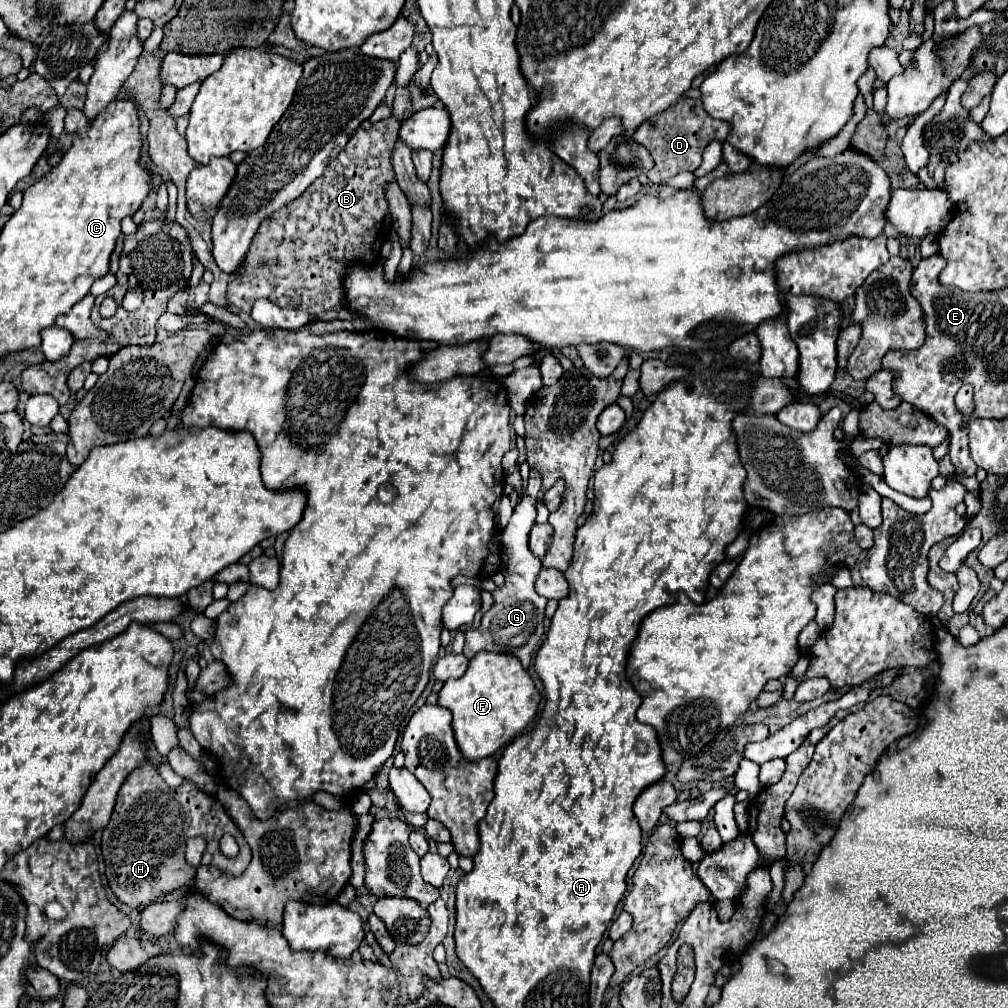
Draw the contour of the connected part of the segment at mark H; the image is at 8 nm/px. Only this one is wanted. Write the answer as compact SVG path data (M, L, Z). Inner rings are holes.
M144 734L144 738L146 744L150 744L146 748L146 762L126 776L118 790L112 818L102 832L102 856L110 888L136 912L140 912L154 898L174 894L194 880L196 868L184 858L186 840L192 836L204 836L208 842L202 854L202 864L214 864L234 876L240 876L252 858L250 846L220 800L204 794L190 780L184 780L176 790L168 788L158 774L158 766L164 764L164 756L156 752L148 734ZM226 832L232 834L240 846L240 852L234 858L224 856L218 846L222 834Z

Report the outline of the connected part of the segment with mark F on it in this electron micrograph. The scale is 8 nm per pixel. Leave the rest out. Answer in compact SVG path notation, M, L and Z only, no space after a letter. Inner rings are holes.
M496 652L476 654L470 660L466 674L446 680L438 696L438 704L452 712L456 742L468 760L480 760L504 748L506 742L518 736L534 720L542 700L520 660Z

